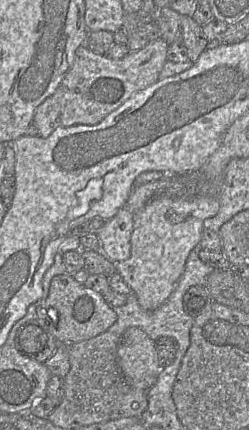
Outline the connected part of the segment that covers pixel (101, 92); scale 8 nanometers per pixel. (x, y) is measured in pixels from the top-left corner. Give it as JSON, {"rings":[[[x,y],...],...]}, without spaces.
{"rings":[[[160,37],[121,59],[112,59],[92,52],[85,45],[80,46],[72,69],[59,88],[36,108],[33,124],[38,129],[38,136],[46,138],[58,127],[98,124],[134,94],[159,80],[160,72],[167,61],[168,47],[166,41]]]}

